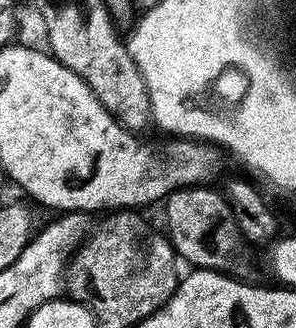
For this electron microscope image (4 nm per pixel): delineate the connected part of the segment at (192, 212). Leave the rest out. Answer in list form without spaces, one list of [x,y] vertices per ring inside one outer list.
[[[210,186],[183,187],[165,201],[168,238],[178,256],[191,267],[232,274],[244,260],[246,241],[227,197]]]

